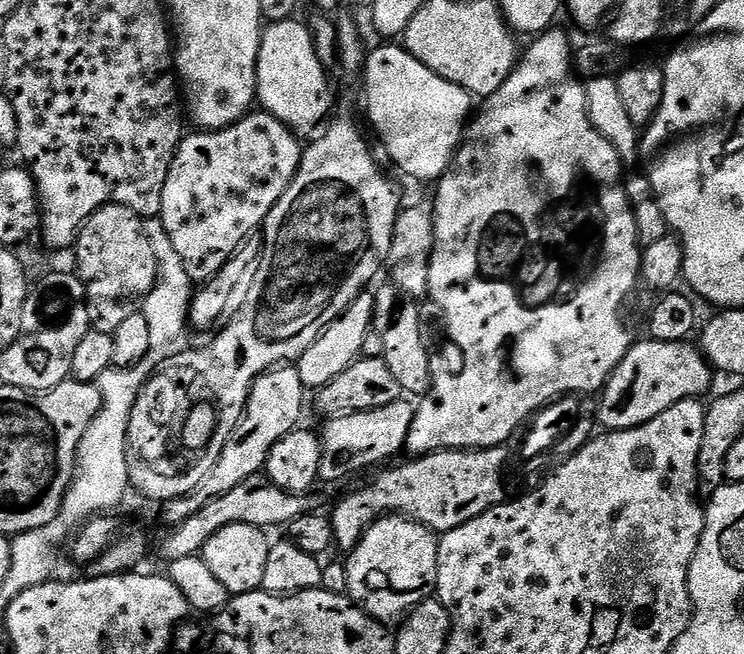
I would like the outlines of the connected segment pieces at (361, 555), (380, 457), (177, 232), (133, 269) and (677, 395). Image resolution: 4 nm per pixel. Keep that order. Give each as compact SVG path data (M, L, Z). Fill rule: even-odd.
M399 514L382 516L369 526L358 546L351 549L348 569L347 595L359 604L369 616L378 621L399 621L408 615L413 608L417 608L423 600L433 595L436 579L438 578L438 558L440 557L440 542L437 533L431 528L420 524L414 519Z
M400 399L398 402L394 402L390 406L382 406L378 410L370 410L369 412L359 412L358 414L350 414L349 416L333 416L331 419L327 421L328 424L324 428L324 432L322 431L322 435L320 436L320 480L326 482L326 480L344 480L347 476L352 476L355 472L360 472L363 468L372 468L375 469L377 466L383 465L385 462L383 460L388 460L391 456L396 456L399 452L402 452L405 447L404 443L406 442L406 438L410 434L410 426L414 422L414 418L416 417L417 405L415 403L409 402L407 399Z
M263 110L249 112L229 128L220 128L216 132L196 130L193 133L193 136L191 133L181 140L180 149L170 166L170 174L162 190L162 210L158 219L164 225L166 234L170 234L170 242L174 242L174 250L178 250L182 266L186 266L186 274L190 274L193 282L211 282L253 239L252 235L263 229L270 210L274 210L300 171L302 144L296 133Z
M121 204L98 209L81 226L74 251L78 275L88 295L88 323L91 331L111 332L143 305L156 285L156 255L144 229L145 221Z
M644 338L644 341L633 343L632 347L618 362L618 366L608 376L602 391L599 393L600 412L598 411L598 424L601 429L610 432L624 432L627 428L637 428L650 422L658 414L662 414L670 406L683 400L703 397L704 391L712 384L714 369L704 358L699 347L688 342L662 342Z

